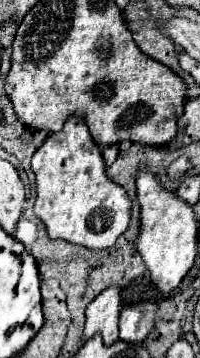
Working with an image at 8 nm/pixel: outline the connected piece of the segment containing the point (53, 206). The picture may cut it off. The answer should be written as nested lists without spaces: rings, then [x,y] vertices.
[[[71,117],[59,133],[53,133],[35,151],[31,169],[35,173],[37,197],[33,213],[45,223],[51,239],[63,239],[89,249],[109,249],[129,225],[131,201],[123,187],[109,181],[101,149],[79,117]]]

